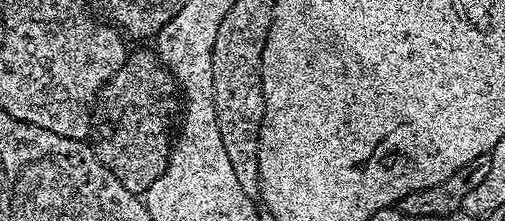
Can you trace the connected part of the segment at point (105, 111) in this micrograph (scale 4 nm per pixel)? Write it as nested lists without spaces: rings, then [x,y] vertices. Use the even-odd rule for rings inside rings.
[[[132,51],[127,61],[113,74],[113,78],[99,91],[99,99],[93,113],[93,147],[99,154],[99,160],[120,182],[125,190],[136,194],[146,193],[147,188],[161,174],[167,165],[173,143],[173,120],[171,115],[177,112],[177,81],[154,51]]]

